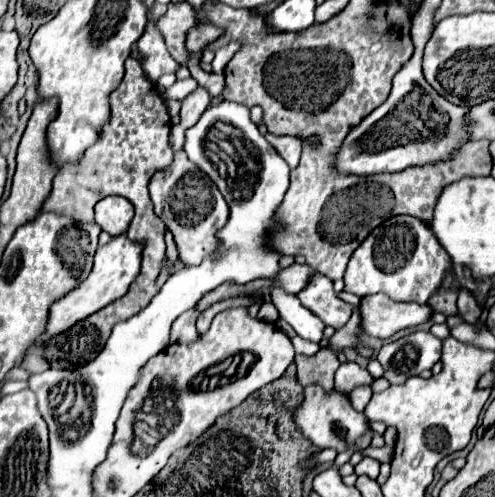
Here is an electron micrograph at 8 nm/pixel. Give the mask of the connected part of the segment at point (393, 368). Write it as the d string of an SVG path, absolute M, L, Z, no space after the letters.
M413 332L391 344L385 344L377 354L383 366L383 378L389 384L403 384L423 370L431 370L441 358L441 340L429 332Z

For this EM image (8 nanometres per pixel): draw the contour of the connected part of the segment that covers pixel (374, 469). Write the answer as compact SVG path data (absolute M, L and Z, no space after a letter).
M365 456L365 458L355 466L355 474L357 474L357 476L367 474L369 478L377 478L377 476L379 476L379 460Z

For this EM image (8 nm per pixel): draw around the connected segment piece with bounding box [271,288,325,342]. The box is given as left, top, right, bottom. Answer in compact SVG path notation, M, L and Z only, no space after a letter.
M275 288L271 292L271 300L279 310L279 316L285 322L289 322L301 338L311 342L321 342L325 324L311 310L307 310L293 294L287 294L287 292L281 292L281 288Z

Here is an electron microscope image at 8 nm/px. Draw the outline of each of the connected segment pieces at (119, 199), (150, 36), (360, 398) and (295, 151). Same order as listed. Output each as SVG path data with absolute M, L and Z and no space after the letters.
M105 196L95 204L95 222L111 236L123 234L133 218L133 204L123 196Z
M147 24L145 34L139 38L137 42L137 50L141 52L143 60L139 60L145 76L149 78L149 82L157 84L157 80L163 74L175 74L179 70L179 62L175 62L163 42L163 36L155 30L155 24Z
M359 386L355 388L351 393L351 404L355 410L359 412L364 412L366 405L369 403L373 391L371 391L371 386Z
M271 132L265 134L267 142L273 144L273 148L277 148L277 152L285 158L285 162L295 168L299 164L299 158L301 158L301 152L303 152L303 142L295 136L273 136Z

